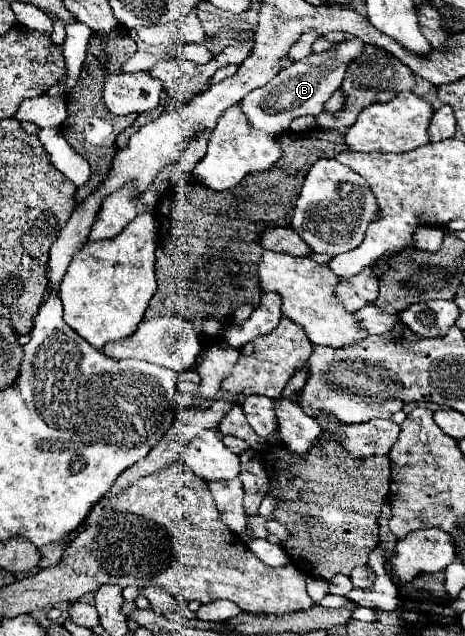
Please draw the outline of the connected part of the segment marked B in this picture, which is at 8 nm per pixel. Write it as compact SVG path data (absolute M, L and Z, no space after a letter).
M350 38L342 40L332 46L332 50L320 52L320 54L310 54L298 62L294 62L290 68L278 72L272 82L268 82L262 88L252 90L242 102L240 108L244 110L248 122L252 122L254 130L262 130L266 134L282 134L290 128L290 122L298 116L318 116L322 112L322 104L332 96L336 88L340 88L344 72L348 68L348 62L360 54L364 48L364 42L360 38Z

